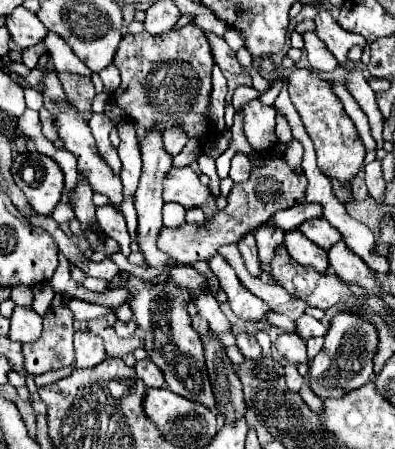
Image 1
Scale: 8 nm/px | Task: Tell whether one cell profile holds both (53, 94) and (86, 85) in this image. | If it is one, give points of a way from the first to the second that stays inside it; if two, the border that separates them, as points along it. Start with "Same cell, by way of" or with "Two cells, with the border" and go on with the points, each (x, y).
Two cells, with the border (57, 72), (58, 79), (61, 81), (68, 101), (86, 117)

